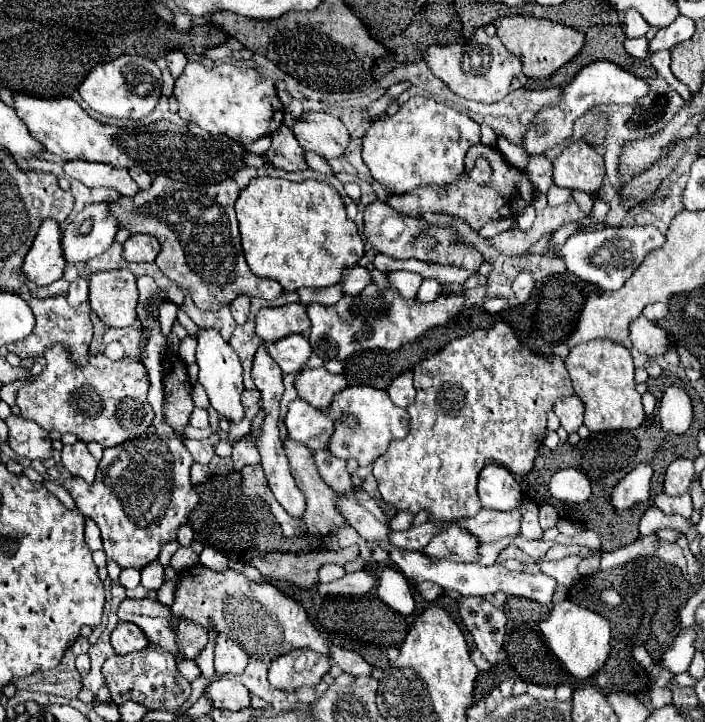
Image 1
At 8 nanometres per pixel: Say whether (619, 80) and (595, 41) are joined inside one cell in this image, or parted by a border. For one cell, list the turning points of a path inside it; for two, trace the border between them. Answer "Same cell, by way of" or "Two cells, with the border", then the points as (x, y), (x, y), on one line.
Two cells, with the border (572, 79), (587, 64), (606, 60), (615, 63), (624, 71), (628, 71), (628, 73), (633, 73), (638, 79), (646, 80)

